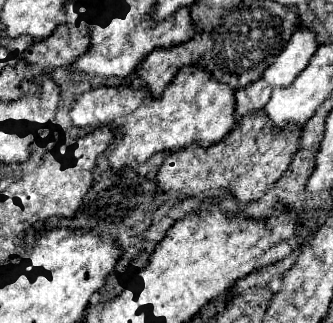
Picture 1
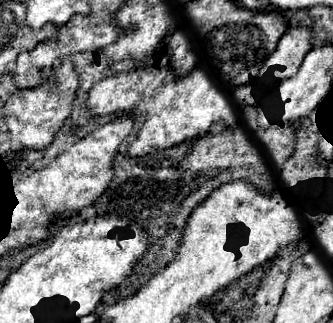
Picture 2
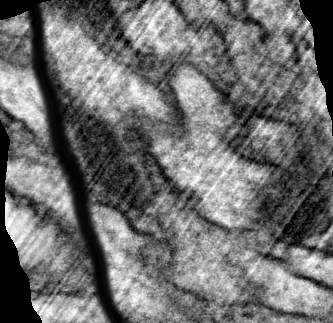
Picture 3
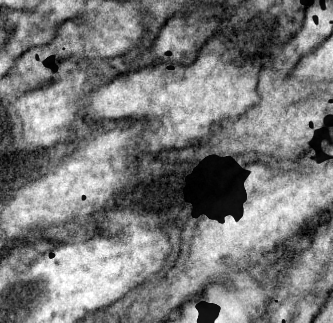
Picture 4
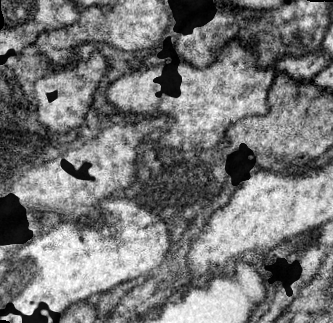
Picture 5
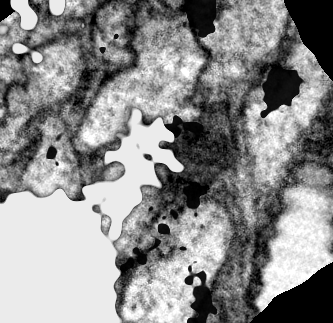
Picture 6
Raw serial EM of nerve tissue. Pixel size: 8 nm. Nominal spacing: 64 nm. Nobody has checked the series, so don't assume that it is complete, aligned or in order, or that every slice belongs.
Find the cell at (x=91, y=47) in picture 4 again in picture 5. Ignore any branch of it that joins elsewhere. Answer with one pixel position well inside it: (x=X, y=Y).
(x=136, y=21)

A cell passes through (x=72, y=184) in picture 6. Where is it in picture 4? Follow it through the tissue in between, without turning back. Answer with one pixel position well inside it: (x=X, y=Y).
(x=46, y=114)

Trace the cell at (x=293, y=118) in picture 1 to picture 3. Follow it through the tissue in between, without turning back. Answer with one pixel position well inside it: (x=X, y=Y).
(x=283, y=293)

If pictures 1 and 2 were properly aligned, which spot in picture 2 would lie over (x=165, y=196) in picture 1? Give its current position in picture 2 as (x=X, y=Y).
(x=176, y=188)

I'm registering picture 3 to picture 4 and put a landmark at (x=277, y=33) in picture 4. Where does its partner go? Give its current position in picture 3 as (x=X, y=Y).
(x=310, y=234)

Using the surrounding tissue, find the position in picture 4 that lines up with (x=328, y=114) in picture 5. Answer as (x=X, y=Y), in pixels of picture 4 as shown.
(x=320, y=93)

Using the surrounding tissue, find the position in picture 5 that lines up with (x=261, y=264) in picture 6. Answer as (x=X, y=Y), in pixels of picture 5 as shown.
(x=171, y=301)

